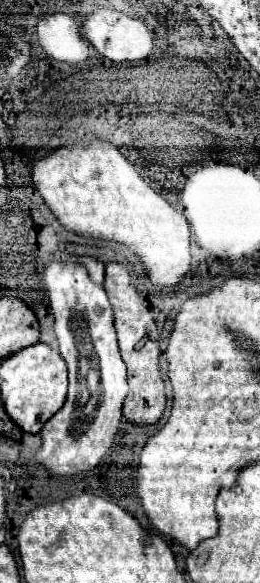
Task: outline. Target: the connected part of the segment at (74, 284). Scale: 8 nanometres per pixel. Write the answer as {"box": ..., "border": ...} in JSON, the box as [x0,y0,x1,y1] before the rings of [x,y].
{"box":[36,262,128,478],"border":[[[48,262],[42,278],[44,278],[50,306],[52,306],[52,312],[56,318],[54,332],[56,332],[56,338],[60,344],[60,356],[64,358],[66,368],[68,368],[70,386],[68,386],[68,398],[66,398],[62,410],[56,412],[40,430],[42,448],[36,454],[36,462],[42,464],[54,478],[76,476],[80,472],[92,470],[102,460],[102,456],[110,450],[110,446],[114,444],[114,438],[118,434],[120,420],[122,420],[122,404],[128,394],[126,364],[120,358],[120,348],[118,348],[116,332],[114,332],[112,306],[108,302],[106,290],[102,286],[96,286],[82,266],[70,264],[70,262],[58,262],[58,264]]]}

